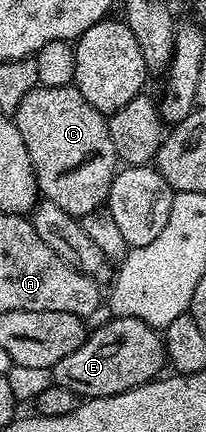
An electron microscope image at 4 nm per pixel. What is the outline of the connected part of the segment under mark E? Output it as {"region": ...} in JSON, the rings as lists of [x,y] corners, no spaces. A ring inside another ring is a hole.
{"region":[[[114,317],[109,320],[95,333],[93,330],[86,336],[84,343],[80,343],[72,355],[64,355],[64,359],[54,365],[53,384],[76,391],[82,399],[107,397],[120,395],[155,380],[167,368],[166,342],[159,330],[135,317]]]}

